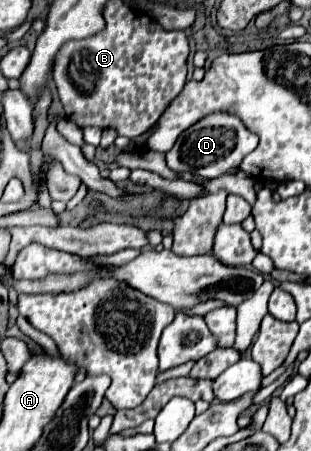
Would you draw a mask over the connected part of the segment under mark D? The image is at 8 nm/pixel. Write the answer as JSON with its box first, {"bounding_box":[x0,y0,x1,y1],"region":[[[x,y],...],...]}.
{"bounding_box":[166,114,258,178],"region":[[[210,114],[178,136],[174,148],[166,154],[166,162],[176,172],[192,172],[204,178],[216,178],[232,168],[238,168],[242,158],[250,154],[256,144],[258,138],[246,130],[240,118],[234,118],[232,114]]]}

